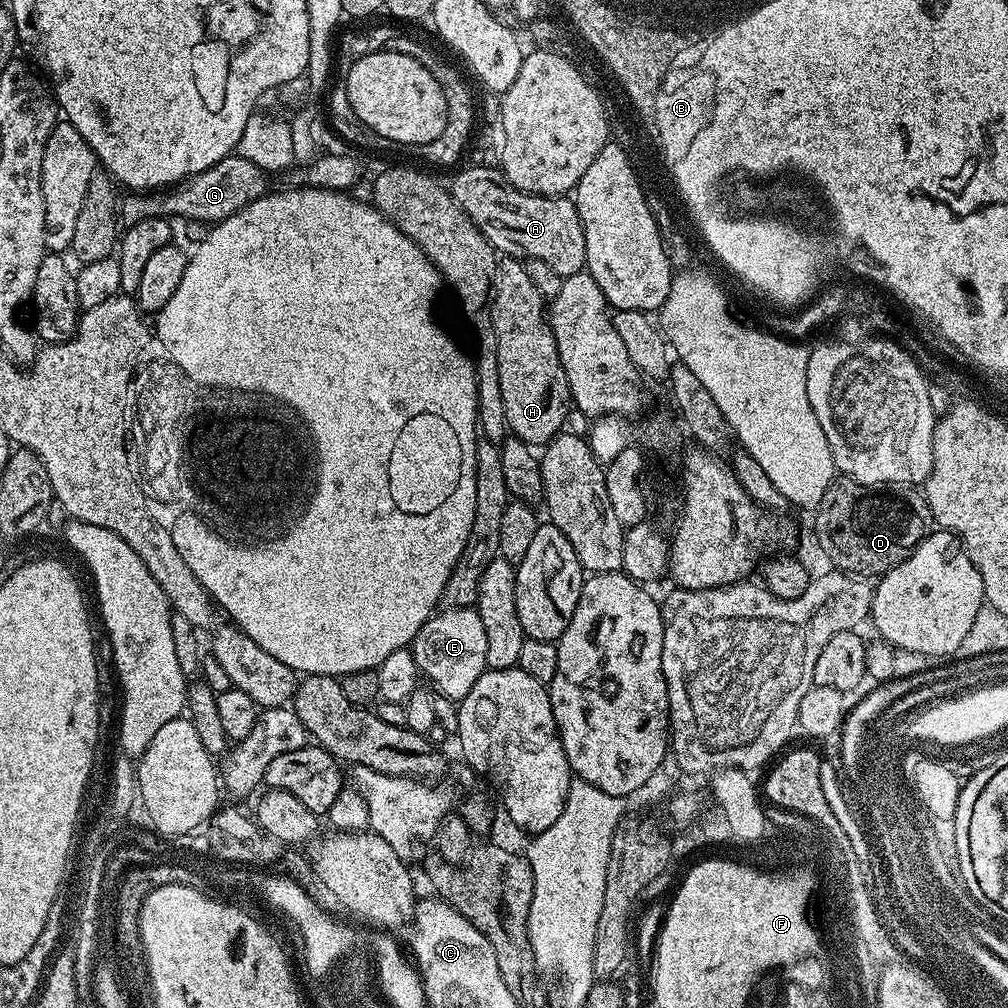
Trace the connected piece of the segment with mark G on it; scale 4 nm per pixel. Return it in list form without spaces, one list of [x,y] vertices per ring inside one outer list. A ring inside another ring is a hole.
[[[237,154],[222,158],[222,162],[215,163],[209,170],[200,171],[187,180],[173,185],[170,189],[155,192],[130,192],[119,199],[118,219],[123,229],[133,228],[139,222],[150,217],[176,216],[185,221],[213,224],[220,223],[230,216],[244,209],[250,202],[267,193],[267,173],[263,168],[253,164],[250,160]]]

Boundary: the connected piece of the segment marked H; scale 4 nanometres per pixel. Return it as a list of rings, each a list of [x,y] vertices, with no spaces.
[[[501,255],[497,259],[491,312],[490,331],[496,339],[498,378],[502,381],[502,406],[506,406],[508,431],[526,445],[548,445],[565,427],[572,395],[546,315],[545,298],[526,274],[523,263],[514,256]]]

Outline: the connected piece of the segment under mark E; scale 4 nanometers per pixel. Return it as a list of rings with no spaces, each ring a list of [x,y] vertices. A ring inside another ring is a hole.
[[[475,607],[437,611],[422,626],[422,630],[418,630],[410,647],[421,677],[445,700],[464,700],[466,694],[474,690],[474,682],[478,682],[478,678],[482,678],[488,668],[486,630],[482,627],[482,618]]]

